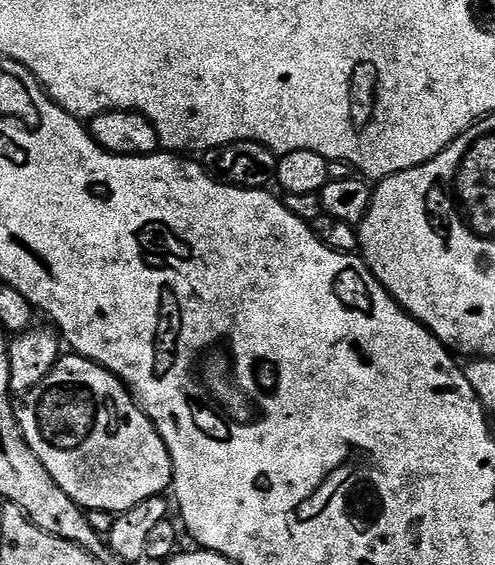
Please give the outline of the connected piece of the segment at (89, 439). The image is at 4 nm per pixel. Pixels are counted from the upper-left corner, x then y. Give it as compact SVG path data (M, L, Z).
M77 354L63 355L58 365L30 392L20 404L17 413L18 424L22 428L28 446L36 458L52 474L52 478L71 496L83 510L95 512L126 512L132 506L153 496L161 496L174 483L172 458L154 429L154 423L138 406L138 401L130 395L130 389L118 377Z

